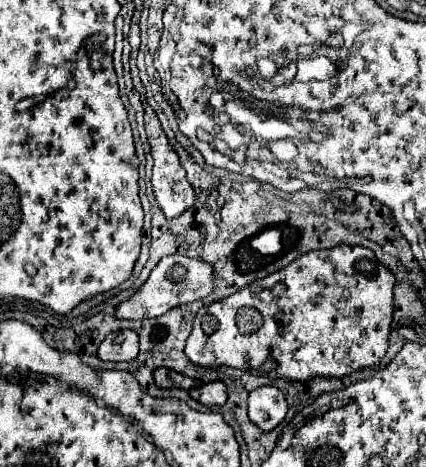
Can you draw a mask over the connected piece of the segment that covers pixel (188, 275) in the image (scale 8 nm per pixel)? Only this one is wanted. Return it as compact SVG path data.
M171 255L163 257L155 269L151 271L149 279L143 283L143 287L127 301L123 301L115 317L119 319L151 319L151 317L161 317L173 307L179 307L183 303L193 303L197 299L205 299L213 291L213 265L201 259L189 259L185 255Z

